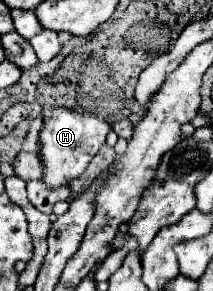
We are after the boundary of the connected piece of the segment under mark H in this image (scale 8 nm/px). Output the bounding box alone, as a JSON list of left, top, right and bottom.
[40,109,110,187]

